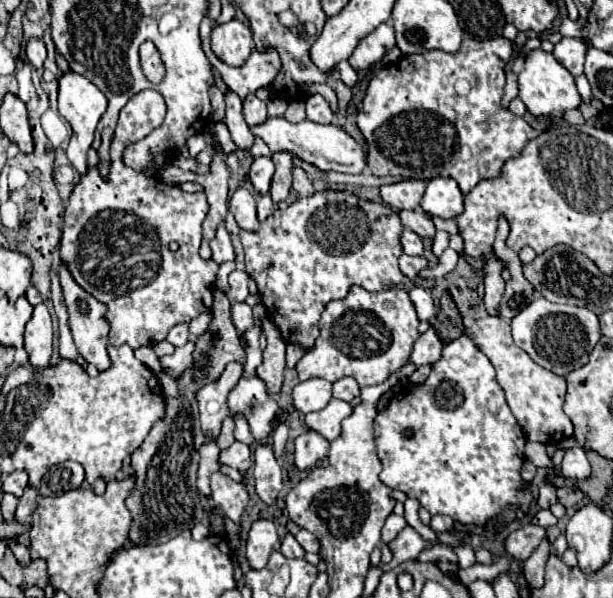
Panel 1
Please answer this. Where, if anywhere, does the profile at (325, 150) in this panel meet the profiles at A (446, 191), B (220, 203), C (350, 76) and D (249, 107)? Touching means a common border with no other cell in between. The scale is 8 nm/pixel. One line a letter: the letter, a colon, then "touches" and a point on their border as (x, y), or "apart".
A: apart
B: apart
C: apart
D: touches (260, 122)

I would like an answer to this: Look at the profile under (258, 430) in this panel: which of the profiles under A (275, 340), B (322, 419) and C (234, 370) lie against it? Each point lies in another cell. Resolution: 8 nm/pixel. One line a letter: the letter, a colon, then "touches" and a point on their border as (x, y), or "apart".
A: touches (265, 386)
B: apart
C: touches (228, 394)

